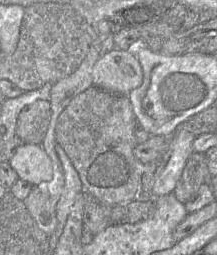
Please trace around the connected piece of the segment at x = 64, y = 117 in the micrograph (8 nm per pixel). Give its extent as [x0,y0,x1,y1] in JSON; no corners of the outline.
[55,85,145,208]

